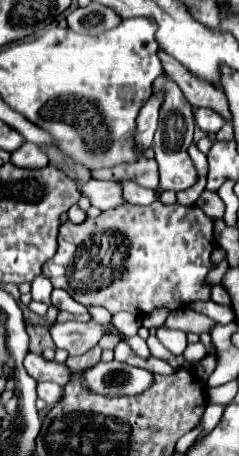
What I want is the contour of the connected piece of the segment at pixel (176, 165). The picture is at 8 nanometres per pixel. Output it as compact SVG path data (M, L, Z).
M160 76L154 82L154 92L156 90L166 90L166 98L164 98L162 112L160 112L160 124L158 124L158 130L154 134L154 144L152 144L152 150L156 154L156 162L158 162L158 174L160 174L158 190L160 192L162 190L180 192L180 190L184 190L196 182L196 170L194 170L194 164L186 152L188 146L192 144L194 114L192 114L190 102L186 102L180 88L172 80L168 80L166 76Z

